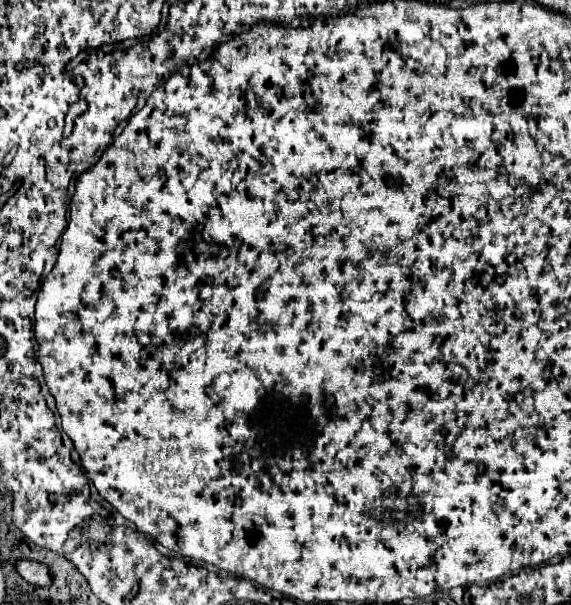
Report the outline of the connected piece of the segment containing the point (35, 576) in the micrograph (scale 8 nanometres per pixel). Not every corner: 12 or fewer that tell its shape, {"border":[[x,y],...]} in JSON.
{"border":[[19,559],[15,569],[27,583],[49,587],[45,563]]}

